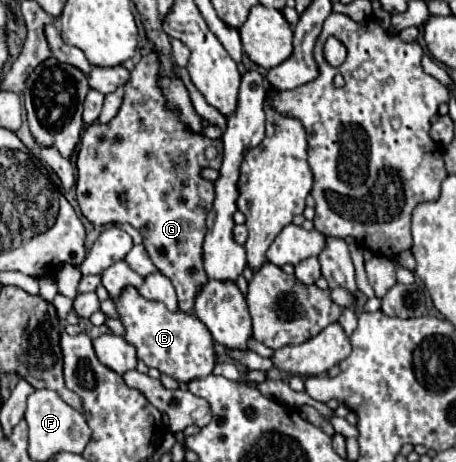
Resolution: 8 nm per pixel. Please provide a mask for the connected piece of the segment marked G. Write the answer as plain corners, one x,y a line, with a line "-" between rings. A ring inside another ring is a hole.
157,53
143,55
141,61
131,71
131,79
125,85
125,99
119,113
105,125
89,125
79,143
77,151
77,203
81,213
93,225
133,225
141,235
145,249
153,265
173,281
177,291
181,311
193,313
195,297
201,287
209,281
203,269
203,237
205,237
205,219
209,207
213,207
213,183
201,177
201,169
211,167
219,169
223,159
221,139
209,139
203,133
193,133
179,119
179,111
167,107
163,89
159,87
159,57

